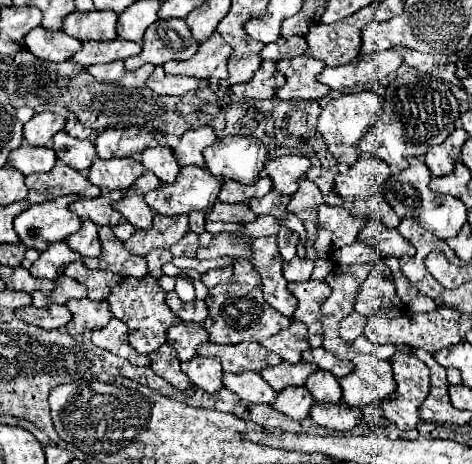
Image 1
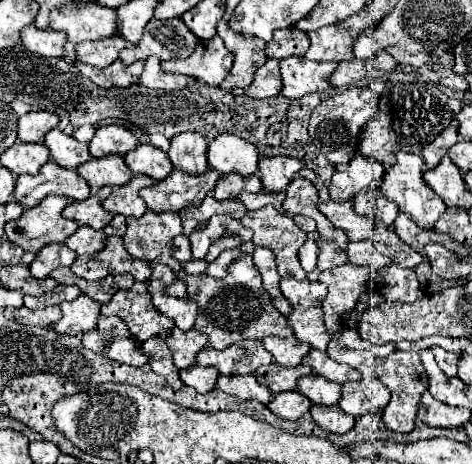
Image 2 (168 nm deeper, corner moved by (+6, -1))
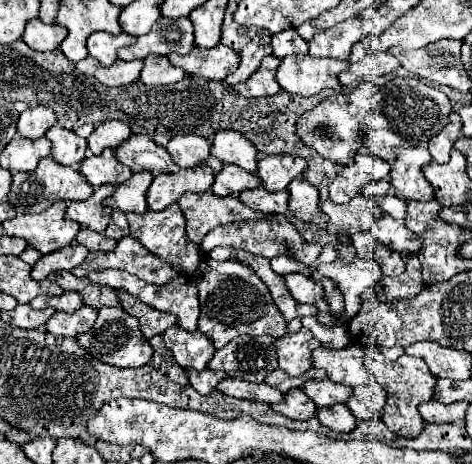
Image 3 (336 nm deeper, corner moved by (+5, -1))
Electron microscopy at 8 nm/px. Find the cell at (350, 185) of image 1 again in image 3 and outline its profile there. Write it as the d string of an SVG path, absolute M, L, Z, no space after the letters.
M361 151L355 155L355 161L351 165L345 165L337 173L333 183L329 185L329 197L333 203L343 205L351 197L355 197L361 191L361 187L367 185L369 181L387 177L389 177L389 163L367 151Z

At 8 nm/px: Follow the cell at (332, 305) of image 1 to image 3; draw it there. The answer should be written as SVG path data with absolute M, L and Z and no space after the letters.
M355 387L353 397L347 401L351 413L361 419L381 419L381 411L387 399L383 387Z

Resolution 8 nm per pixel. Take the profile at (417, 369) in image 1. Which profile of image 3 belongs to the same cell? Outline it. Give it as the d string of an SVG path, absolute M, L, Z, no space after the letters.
M375 345L365 349L365 367L375 375L377 383L387 391L387 403L383 409L383 423L399 437L405 439L413 439L423 431L423 417L417 411L419 403L431 401L435 387L437 387L437 379L427 371L427 365L421 359L403 355L397 361L389 361Z

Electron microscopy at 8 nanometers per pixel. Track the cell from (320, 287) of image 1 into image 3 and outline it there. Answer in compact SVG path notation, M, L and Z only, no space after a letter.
M301 273L285 275L285 283L287 283L291 295L299 303L311 303L311 305L319 307L319 313L316 315L316 318L320 323L326 326L336 325L336 319L328 312L329 307L325 293L319 283L315 283L311 277L305 277Z

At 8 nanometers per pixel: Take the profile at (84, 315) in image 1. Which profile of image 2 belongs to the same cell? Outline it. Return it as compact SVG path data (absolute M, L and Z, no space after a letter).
M86 293L76 297L74 301L60 303L62 319L54 323L54 331L60 334L78 335L88 329L94 329L100 317L100 303L90 299Z

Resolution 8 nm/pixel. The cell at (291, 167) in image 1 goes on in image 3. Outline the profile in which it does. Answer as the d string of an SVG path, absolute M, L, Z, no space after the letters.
M279 153L279 155L269 155L265 159L259 159L257 175L261 177L263 187L273 193L273 191L285 189L305 169L307 169L305 159L293 157L287 153Z

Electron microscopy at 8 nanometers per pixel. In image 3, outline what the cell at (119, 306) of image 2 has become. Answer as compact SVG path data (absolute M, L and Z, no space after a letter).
M117 291L119 299L121 299L121 307L139 319L141 323L141 333L151 339L155 335L161 335L165 333L169 327L173 327L177 323L177 317L171 315L171 313L163 313L163 311L157 311L145 303L141 303L135 295L127 293L127 291Z

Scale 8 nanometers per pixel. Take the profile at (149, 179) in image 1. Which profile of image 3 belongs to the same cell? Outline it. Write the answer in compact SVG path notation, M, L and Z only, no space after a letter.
M149 171L133 173L133 177L121 185L117 185L115 193L107 197L103 203L111 209L119 209L123 213L143 213L147 211L147 199L145 191L149 189L153 181L153 175Z

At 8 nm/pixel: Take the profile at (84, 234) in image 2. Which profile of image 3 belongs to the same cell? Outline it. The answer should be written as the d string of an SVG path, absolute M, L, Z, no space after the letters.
M81 229L77 235L77 243L85 245L89 251L111 251L117 241L111 237L105 237L103 233L95 233L91 229Z

